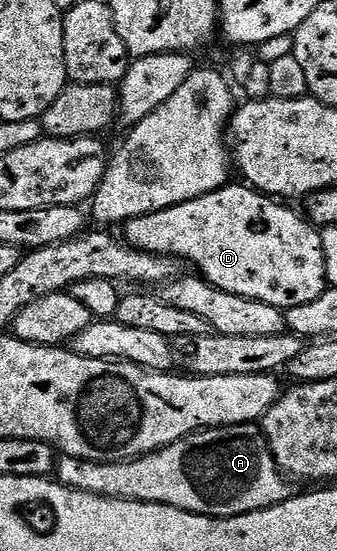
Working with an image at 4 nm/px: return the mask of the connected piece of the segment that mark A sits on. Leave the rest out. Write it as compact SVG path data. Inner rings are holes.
M256 423L205 427L174 445L125 463L82 461L65 455L57 462L56 475L59 482L82 493L122 501L165 503L212 519L265 511L285 503L294 494L293 484L268 448L263 426Z

